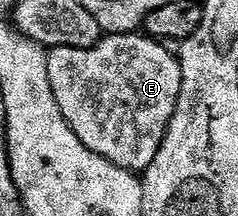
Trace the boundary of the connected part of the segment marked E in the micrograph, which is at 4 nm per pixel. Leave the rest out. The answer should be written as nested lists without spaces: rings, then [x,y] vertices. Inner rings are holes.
[[[114,33],[102,36],[90,49],[62,45],[50,48],[45,59],[45,73],[51,79],[55,103],[59,103],[59,111],[63,111],[63,119],[67,119],[71,131],[79,135],[79,143],[95,151],[95,155],[103,155],[103,159],[115,163],[115,167],[144,174],[155,155],[159,155],[159,147],[177,110],[181,90],[180,60],[168,53],[162,42],[148,35]]]

